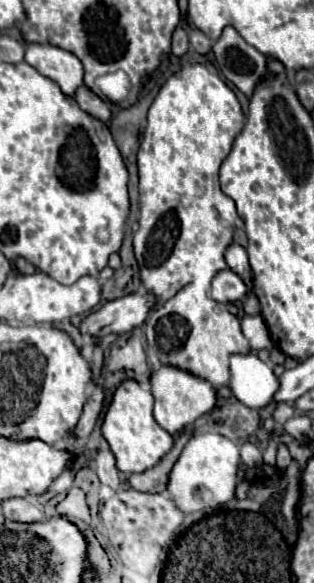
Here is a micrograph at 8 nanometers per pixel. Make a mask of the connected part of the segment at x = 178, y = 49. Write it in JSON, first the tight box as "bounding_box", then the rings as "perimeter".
{"bounding_box":[173,27,189,57],"perimeter":[[[177,27],[177,31],[173,33],[173,55],[175,55],[175,57],[181,57],[181,55],[185,55],[187,47],[189,47],[187,31],[183,31],[181,27]]]}

